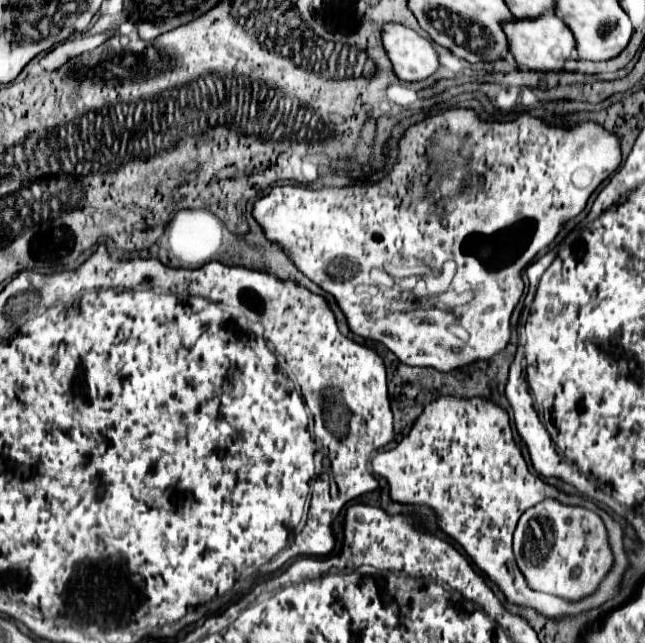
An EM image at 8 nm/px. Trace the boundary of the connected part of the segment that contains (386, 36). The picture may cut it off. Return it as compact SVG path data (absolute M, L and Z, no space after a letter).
M400 23L382 25L382 47L386 47L394 75L402 81L422 81L440 65L434 45Z

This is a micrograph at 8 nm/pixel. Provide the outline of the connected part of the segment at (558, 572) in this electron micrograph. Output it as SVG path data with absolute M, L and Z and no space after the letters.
M544 499L520 517L514 531L514 557L534 591L552 593L566 601L578 601L596 593L614 565L604 521L584 507L560 505L556 499Z

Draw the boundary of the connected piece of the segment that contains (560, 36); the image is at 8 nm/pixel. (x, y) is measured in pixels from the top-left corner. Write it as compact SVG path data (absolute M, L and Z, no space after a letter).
M542 15L538 19L514 19L514 23L502 23L506 39L510 39L510 53L522 69L532 71L562 71L568 59L576 59L574 35L562 19L556 15Z

